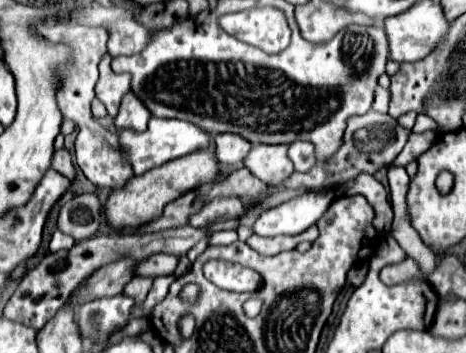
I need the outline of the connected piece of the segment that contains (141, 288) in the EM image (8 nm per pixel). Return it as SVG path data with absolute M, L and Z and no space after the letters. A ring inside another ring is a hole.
M133 277L131 283L127 283L127 287L123 289L123 293L127 297L131 297L135 301L135 305L141 305L149 293L153 285L153 279L147 279L147 277Z

